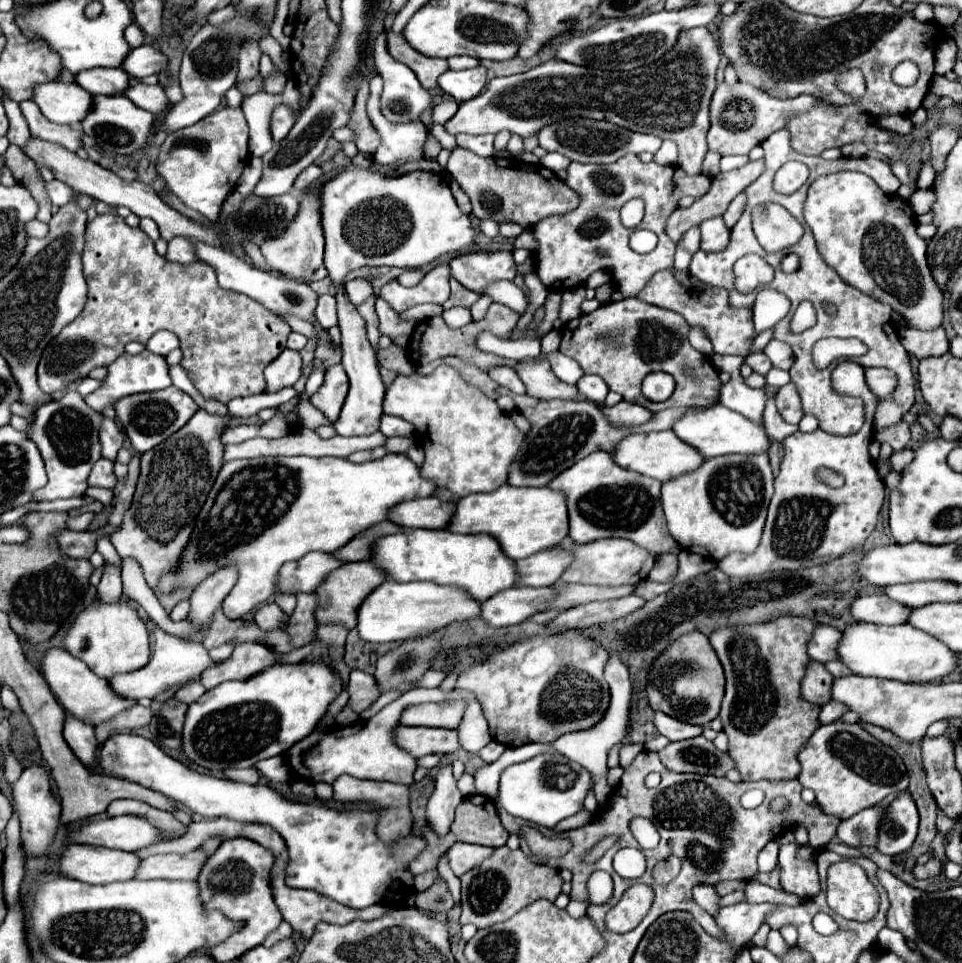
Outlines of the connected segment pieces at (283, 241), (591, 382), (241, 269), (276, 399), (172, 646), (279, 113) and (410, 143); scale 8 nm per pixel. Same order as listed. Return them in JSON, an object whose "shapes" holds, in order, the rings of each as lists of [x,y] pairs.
{"shapes":[[[[335,168],[335,170],[327,172],[323,178],[319,178],[317,182],[313,182],[313,184],[309,186],[309,194],[301,198],[301,208],[299,208],[297,218],[289,224],[289,228],[283,232],[283,236],[273,238],[273,240],[267,240],[267,242],[263,242],[263,246],[261,246],[261,252],[263,252],[265,260],[267,260],[273,268],[285,272],[285,274],[291,276],[291,278],[303,276],[303,278],[311,278],[311,282],[313,282],[313,280],[321,280],[321,278],[327,276],[327,270],[325,270],[325,266],[323,266],[323,244],[325,244],[325,240],[323,240],[321,222],[319,222],[319,196],[317,196],[317,190],[319,190],[329,178],[333,178],[339,170],[341,170],[341,168]]],[[[583,376],[583,378],[577,382],[577,386],[579,386],[579,392],[581,392],[587,400],[597,402],[597,404],[603,404],[603,400],[605,400],[605,396],[607,396],[607,392],[609,392],[607,384],[605,384],[599,376]]],[[[191,240],[197,246],[197,256],[199,260],[211,264],[217,272],[219,284],[221,288],[233,290],[233,292],[241,292],[257,302],[261,302],[267,310],[271,310],[275,316],[283,316],[283,314],[293,314],[299,316],[301,320],[307,322],[315,322],[315,308],[317,308],[317,294],[311,290],[309,284],[301,284],[295,280],[283,280],[283,278],[275,278],[267,272],[261,272],[253,266],[249,266],[245,260],[237,258],[233,252],[227,252],[223,248],[217,246],[209,246],[209,244],[201,244],[197,240]]],[[[287,386],[287,388],[281,388],[281,392],[277,392],[277,394],[263,392],[263,394],[251,396],[251,398],[235,398],[227,404],[227,408],[229,408],[231,416],[249,418],[249,416],[255,416],[263,408],[277,408],[295,396],[297,396],[297,392],[291,386]]],[[[155,626],[155,654],[151,656],[149,664],[131,674],[119,674],[111,678],[111,688],[125,698],[155,698],[177,684],[187,684],[189,680],[197,680],[207,668],[215,664],[219,662],[207,654],[207,648],[201,642],[191,642],[179,636],[171,636],[163,632],[159,626]]],[[[275,108],[273,118],[271,118],[271,136],[275,142],[283,140],[287,136],[287,132],[293,128],[295,124],[295,114],[291,108]]],[[[375,74],[371,80],[371,96],[367,102],[367,114],[371,116],[371,122],[375,130],[381,136],[381,146],[373,154],[373,160],[379,164],[409,164],[423,158],[423,144],[427,138],[425,126],[417,120],[415,124],[395,124],[387,122],[387,118],[381,114],[381,90],[383,90],[383,78]]]]}

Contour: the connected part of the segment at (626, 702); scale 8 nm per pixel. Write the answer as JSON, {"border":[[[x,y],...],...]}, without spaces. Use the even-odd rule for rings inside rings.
{"border":[[[611,654],[611,658],[609,658],[609,664],[605,668],[605,680],[609,682],[609,688],[611,688],[611,704],[609,704],[609,710],[603,716],[603,720],[589,730],[565,734],[565,736],[561,736],[559,740],[553,742],[553,746],[559,754],[567,756],[573,762],[579,762],[583,768],[587,768],[593,774],[595,788],[593,782],[584,800],[585,809],[592,814],[596,813],[598,802],[605,802],[613,794],[613,788],[607,784],[607,770],[609,770],[607,768],[607,754],[615,744],[619,744],[629,734],[629,722],[631,722],[631,692],[633,692],[633,686],[631,686],[631,680],[629,680],[629,670],[619,660],[617,654]],[[593,790],[595,790],[595,796]]]}

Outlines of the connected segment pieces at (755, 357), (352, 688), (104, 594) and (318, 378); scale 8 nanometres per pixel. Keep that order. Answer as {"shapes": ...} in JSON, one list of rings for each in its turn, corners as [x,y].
{"shapes":[[[[757,352],[757,354],[751,354],[751,356],[747,356],[745,358],[745,364],[749,364],[755,372],[759,372],[759,374],[767,374],[771,368],[773,368],[773,364],[771,364],[771,360],[763,354],[763,352]]],[[[361,670],[351,672],[347,692],[349,692],[349,708],[355,710],[357,714],[367,710],[381,696],[379,688],[375,688],[375,678]]],[[[105,566],[105,574],[99,584],[99,598],[107,604],[113,604],[121,598],[121,572],[115,566]]],[[[317,368],[317,370],[311,372],[311,376],[305,382],[305,396],[307,398],[311,398],[319,390],[319,386],[323,384],[323,374],[325,374],[325,370],[321,370],[321,368]]]]}

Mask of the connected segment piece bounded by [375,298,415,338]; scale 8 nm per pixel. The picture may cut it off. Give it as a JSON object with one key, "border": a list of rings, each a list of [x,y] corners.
{"border":[[[377,298],[375,302],[375,312],[379,316],[379,330],[381,334],[395,338],[395,336],[411,336],[411,332],[415,330],[415,322],[401,322],[399,314],[393,312],[393,308],[389,308],[389,304],[385,304],[385,300]]]}

